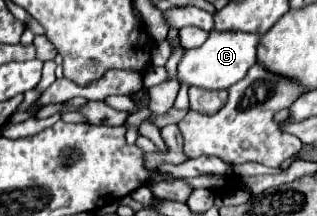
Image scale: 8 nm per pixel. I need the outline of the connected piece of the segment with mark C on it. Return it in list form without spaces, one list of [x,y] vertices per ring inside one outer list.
[[[212,29],[204,45],[184,51],[184,57],[178,65],[176,79],[204,89],[228,89],[230,85],[240,81],[246,75],[246,71],[256,63],[258,41],[260,41],[260,35],[256,33]]]

